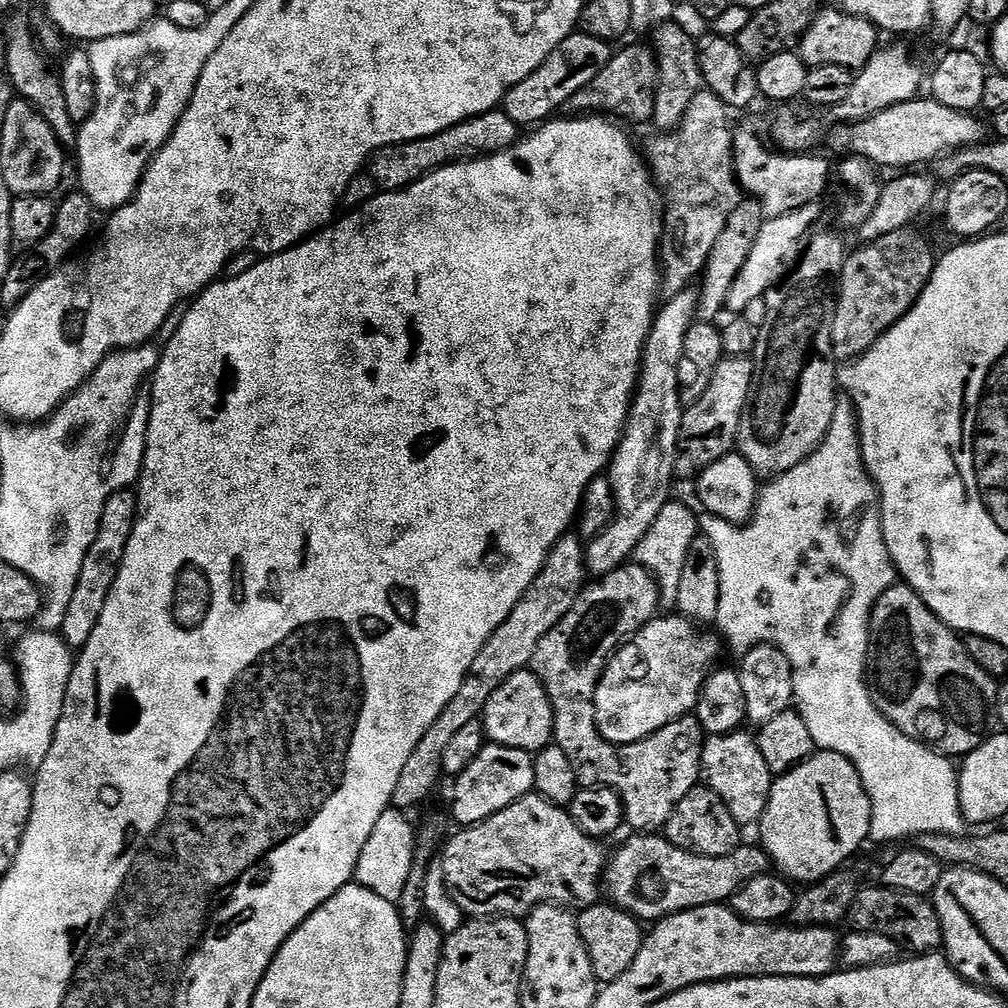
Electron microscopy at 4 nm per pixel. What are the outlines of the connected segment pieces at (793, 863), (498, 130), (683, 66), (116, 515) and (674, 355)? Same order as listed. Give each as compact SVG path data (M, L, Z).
M817 751L788 772L777 775L766 802L766 810L758 821L760 840L775 871L789 882L811 886L825 880L831 872L839 872L844 864L869 839L872 807L860 781L858 770L842 754Z
M502 110L483 112L481 116L471 116L469 120L463 120L461 124L450 126L433 136L379 148L372 153L366 165L366 172L376 183L377 189L397 192L409 188L416 180L448 164L459 164L473 158L493 156L496 152L506 151L516 143L516 132L518 126Z
M669 22L660 24L655 27L651 33L651 47L654 49L655 65L656 65L656 97L654 98L651 127L656 127L661 133L671 132L680 119L686 114L686 110L690 106L690 102L694 98L696 92L701 91L702 81L700 79L700 58L698 55L697 45L694 40L688 37L688 32L682 25L677 22Z
M125 490L115 492L102 506L102 518L98 522L98 532L94 534L94 542L90 542L90 550L82 558L82 568L73 588L73 597L66 606L66 618L62 618L62 626L58 630L61 640L72 650L84 648L90 640L94 626L102 612L102 606L110 592L110 586L116 581L116 569L122 562L122 554L126 550L126 542L134 530L136 521L136 492Z
M685 290L676 296L668 296L665 301L665 304L663 301L659 305L652 329L648 331L640 357L638 387L628 409L628 420L606 469L616 499L612 522L586 544L586 568L596 578L621 567L635 553L638 542L646 530L650 530L662 506L670 500L668 487L674 481L676 443L682 415L675 365L684 356L682 342L686 340L686 330L690 330L697 319L698 296L695 291Z

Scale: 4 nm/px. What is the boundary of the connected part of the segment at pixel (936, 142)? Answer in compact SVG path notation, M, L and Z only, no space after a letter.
M931 98L907 100L865 120L838 125L840 127L832 132L832 148L840 158L851 153L880 170L912 170L915 164L931 165L939 156L981 143L985 139L984 128L976 118L966 112L950 110Z

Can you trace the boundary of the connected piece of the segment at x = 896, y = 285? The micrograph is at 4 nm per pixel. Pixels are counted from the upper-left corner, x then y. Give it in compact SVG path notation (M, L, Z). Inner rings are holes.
M909 226L894 230L894 234L882 234L882 238L867 241L860 246L864 248L845 259L830 317L830 352L837 361L851 362L868 352L912 309L927 286L938 256L916 230Z

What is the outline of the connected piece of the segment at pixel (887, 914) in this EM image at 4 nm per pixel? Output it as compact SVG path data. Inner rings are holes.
M877 886L877 888L861 887L856 893L852 905L848 908L846 915L847 923L852 923L851 927L858 932L866 934L882 934L882 938L890 938L897 949L906 951L908 954L932 954L937 951L944 943L944 935L940 929L940 923L936 917L936 911L932 909L931 903L923 896L915 896L909 892L899 892L893 888Z

